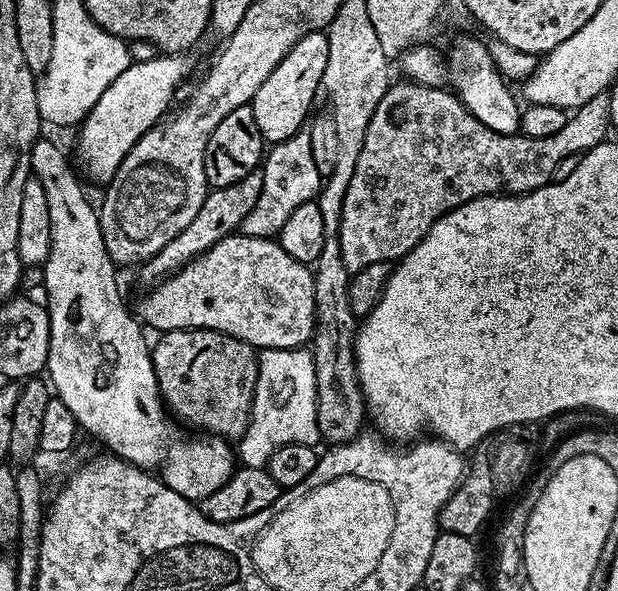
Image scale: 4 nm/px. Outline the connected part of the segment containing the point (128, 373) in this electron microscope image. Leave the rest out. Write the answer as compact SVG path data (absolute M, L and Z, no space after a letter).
M38 140L32 145L32 172L35 181L40 182L46 192L50 216L58 220L59 225L61 222L64 226L80 218L80 250L53 248L48 254L46 281L42 286L42 290L48 293L46 309L50 320L50 340L46 374L50 379L51 389L55 397L60 398L62 404L70 408L70 412L74 412L76 425L83 433L85 430L86 433L93 434L98 441L105 442L115 457L122 458L133 466L139 466L142 470L158 471L159 477L170 488L174 488L178 496L197 504L203 503L204 498L210 496L210 492L218 492L218 488L222 488L222 484L230 480L233 470L238 466L237 455L233 447L232 450L228 447L231 445L225 439L212 436L191 438L190 435L183 434L179 430L181 427L166 413L164 399L160 396L160 385L154 372L150 342L144 339L145 331L141 323L134 314L132 319L132 314L120 295L120 286L116 283L118 266L106 252L97 207L84 195L84 190L80 187L81 179L74 166L72 171L63 148L44 141Z

